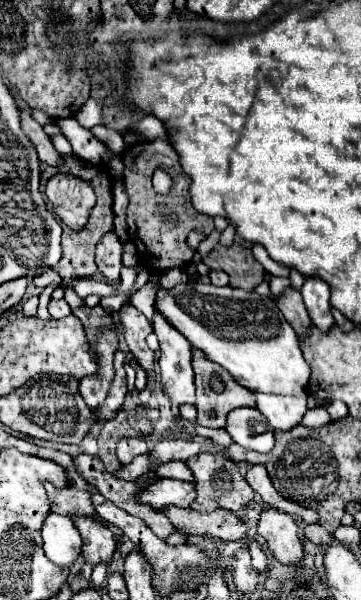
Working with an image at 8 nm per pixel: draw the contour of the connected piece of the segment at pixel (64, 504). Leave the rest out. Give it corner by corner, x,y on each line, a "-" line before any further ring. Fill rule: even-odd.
44,482
44,488
50,502
52,502
52,512
62,514
62,516
96,516
94,506
90,502
90,492
78,490
78,488
64,488
56,490
50,482

